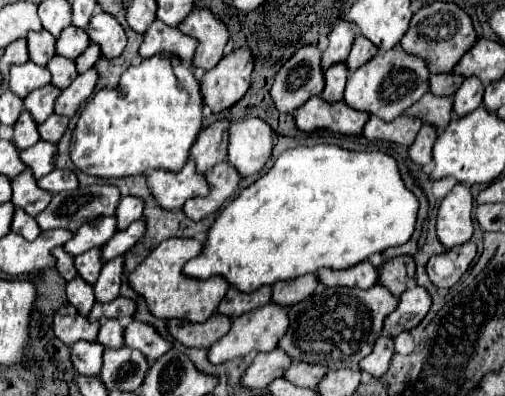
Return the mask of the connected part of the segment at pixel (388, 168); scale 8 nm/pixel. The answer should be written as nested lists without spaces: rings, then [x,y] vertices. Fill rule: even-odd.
[[[316,145],[316,147],[296,147],[290,151],[284,151],[274,165],[270,167],[268,173],[264,173],[256,183],[252,183],[250,187],[246,187],[234,201],[230,201],[218,215],[218,219],[210,225],[208,229],[208,237],[204,241],[202,253],[194,259],[190,259],[182,273],[190,279],[210,279],[214,275],[224,277],[232,287],[236,287],[242,293],[252,293],[262,285],[274,285],[278,281],[288,281],[288,279],[296,279],[300,275],[306,273],[316,273],[322,267],[330,267],[330,269],[348,269],[352,265],[358,265],[362,261],[366,261],[370,255],[386,251],[388,247],[396,247],[402,245],[410,239],[412,231],[414,231],[414,223],[416,223],[416,211],[418,211],[418,199],[404,187],[404,181],[400,179],[396,161],[386,155],[386,153],[354,153],[354,151],[346,151],[340,149],[336,145]]]

